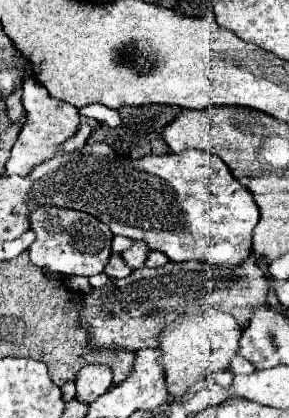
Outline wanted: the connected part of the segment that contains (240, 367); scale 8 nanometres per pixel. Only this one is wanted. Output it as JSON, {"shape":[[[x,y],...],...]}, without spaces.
{"shape":[[[236,356],[236,358],[232,360],[232,364],[230,364],[230,370],[232,370],[234,374],[252,374],[252,372],[254,372],[254,366],[252,366],[250,362],[246,362],[246,358]]]}

